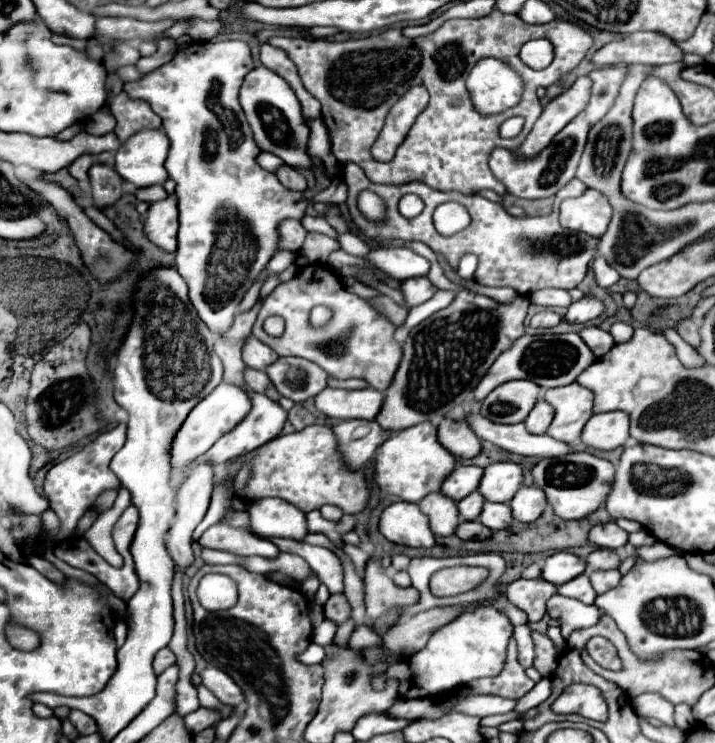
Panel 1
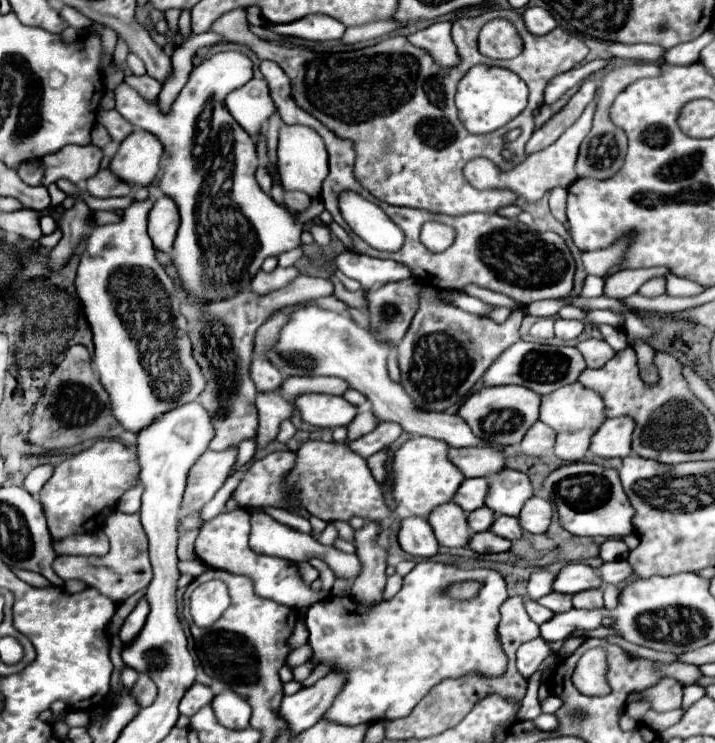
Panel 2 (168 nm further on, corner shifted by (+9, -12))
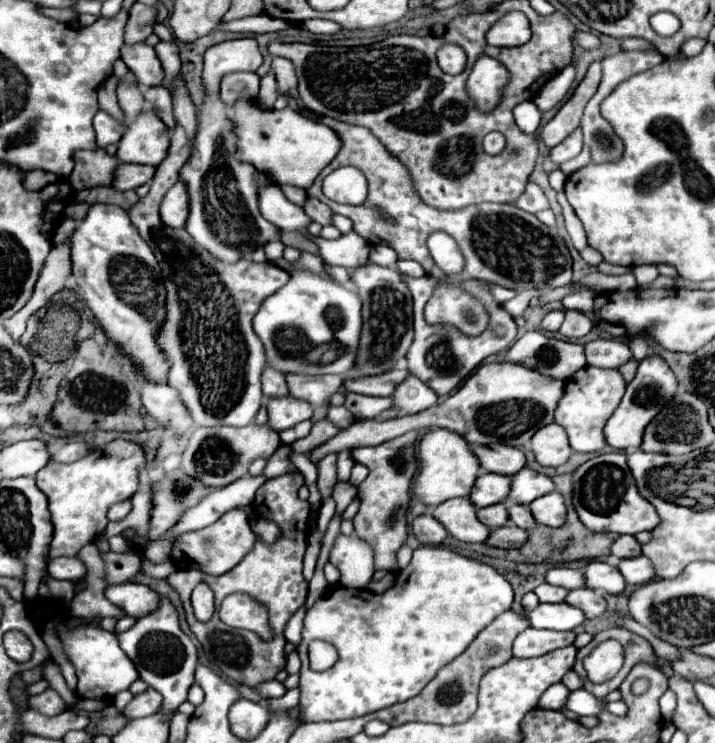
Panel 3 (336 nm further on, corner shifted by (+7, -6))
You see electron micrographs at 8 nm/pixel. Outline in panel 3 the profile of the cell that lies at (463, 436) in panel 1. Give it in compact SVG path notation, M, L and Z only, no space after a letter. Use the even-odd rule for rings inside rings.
M470 444L472 454L478 458L480 468L484 472L496 472L496 474L516 474L524 464L524 452L520 448L510 448L506 444L486 444L486 446L476 446Z

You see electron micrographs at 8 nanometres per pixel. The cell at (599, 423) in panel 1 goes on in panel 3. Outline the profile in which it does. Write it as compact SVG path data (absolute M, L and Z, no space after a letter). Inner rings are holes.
M652 354L652 356L646 356L644 360L640 360L636 378L628 384L622 402L618 404L618 408L614 410L614 414L610 416L610 420L604 428L606 444L616 450L638 448L642 442L642 430L654 418L654 414L658 414L658 410L676 394L676 390L678 390L678 380L676 380L674 372L670 370L670 366L664 362L664 358Z

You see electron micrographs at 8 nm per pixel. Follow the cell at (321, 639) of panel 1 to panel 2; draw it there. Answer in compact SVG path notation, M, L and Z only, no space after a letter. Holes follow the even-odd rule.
M304 644L302 648L298 648L298 650L292 650L292 652L288 654L286 666L290 666L290 668L296 668L296 666L300 666L300 664L308 662L310 654L312 654L312 652L310 652L310 646L308 646L308 644Z

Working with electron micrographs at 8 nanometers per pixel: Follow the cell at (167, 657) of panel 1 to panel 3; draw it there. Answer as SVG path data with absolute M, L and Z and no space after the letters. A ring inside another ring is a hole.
M148 688L144 690L142 694L136 694L124 708L124 716L128 720L132 718L142 718L142 716L150 716L154 712L158 712L162 704L162 696L154 690L154 688Z

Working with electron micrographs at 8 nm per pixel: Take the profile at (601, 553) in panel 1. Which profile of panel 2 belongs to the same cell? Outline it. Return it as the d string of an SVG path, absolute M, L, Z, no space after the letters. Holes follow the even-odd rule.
M606 562L600 566L600 576L604 584L620 584L622 580L628 580L632 576L632 566L624 562Z

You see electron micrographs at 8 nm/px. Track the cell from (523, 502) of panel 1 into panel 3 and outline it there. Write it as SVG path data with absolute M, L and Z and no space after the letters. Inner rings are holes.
M550 492L546 496L536 498L530 504L530 512L534 516L534 520L538 524L544 526L562 526L562 522L566 520L566 506L564 506L564 498L558 492Z

